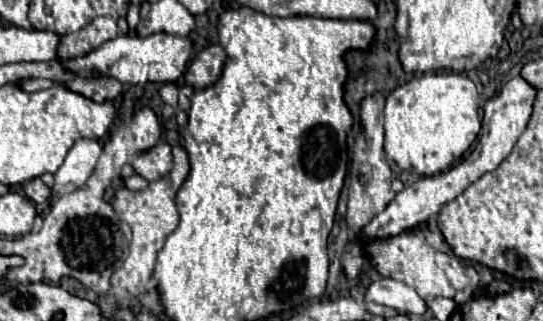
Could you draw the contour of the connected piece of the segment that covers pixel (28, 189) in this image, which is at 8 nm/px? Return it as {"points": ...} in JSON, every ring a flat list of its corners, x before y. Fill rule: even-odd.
{"points":[[34,178,34,180,26,182,26,184,22,186,22,190,24,190,24,194,26,194,32,202,36,202,36,204,46,202,46,200,50,198,50,194,52,194,52,190,50,190,40,178]]}

